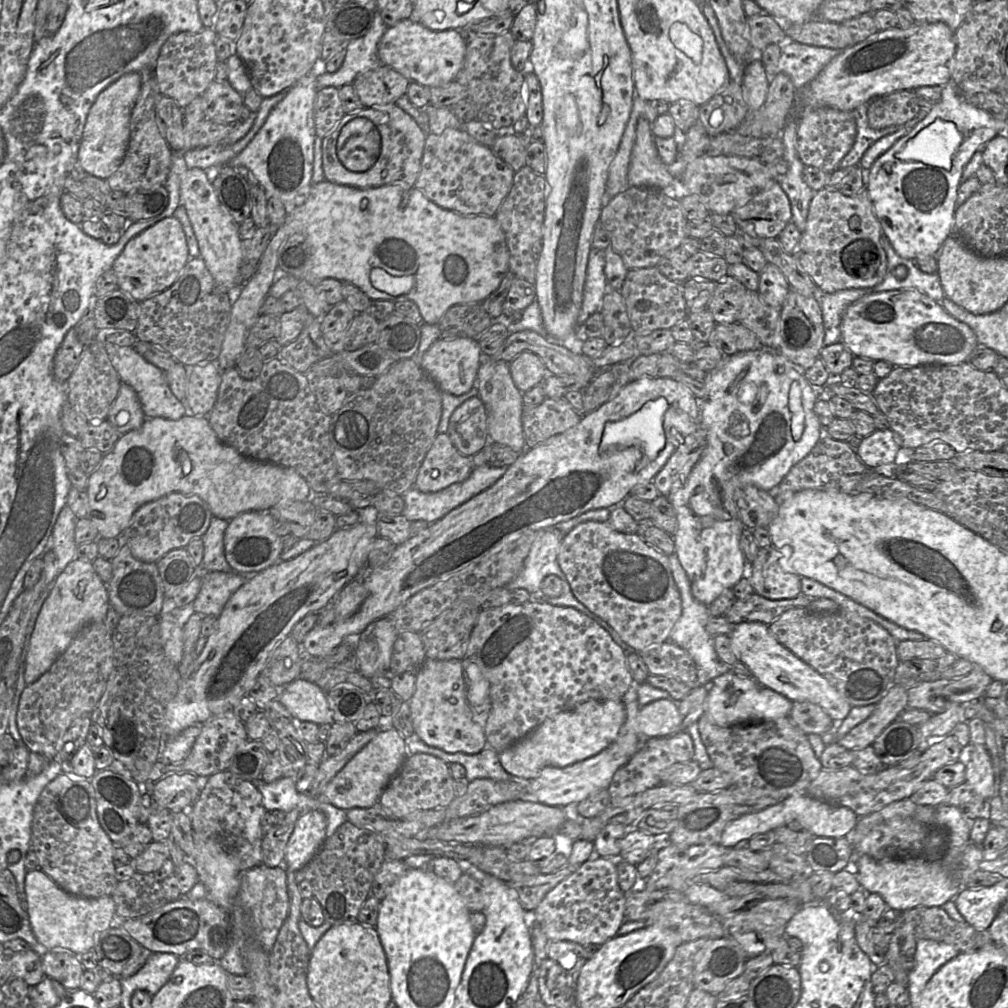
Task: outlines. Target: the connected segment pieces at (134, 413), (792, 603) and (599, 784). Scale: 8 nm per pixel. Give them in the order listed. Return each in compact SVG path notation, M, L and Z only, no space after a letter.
M121 383L107 420L120 435L139 429L143 425L146 417L138 396L131 386Z
M753 593L744 600L735 600L726 612L726 619L732 624L744 622L761 622L770 625L784 612L799 607L808 607L811 598L800 594L796 598L785 600L770 600Z
M632 687L625 694L622 701L626 710L626 720L616 740L598 754L572 765L563 768L553 766L544 767L536 778L525 782L526 792L528 792L530 798L523 800L572 809L576 804L591 794L602 789L608 789L616 771L630 761L641 747L641 741L646 739L639 734L638 713L640 705L635 687Z

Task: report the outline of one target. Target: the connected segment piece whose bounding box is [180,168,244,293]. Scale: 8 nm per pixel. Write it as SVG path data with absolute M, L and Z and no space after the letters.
M188 168L181 176L180 205L186 209L187 216L198 242L200 256L215 282L225 292L243 287L240 266L243 263L239 225L223 209L212 182L206 171L200 168Z

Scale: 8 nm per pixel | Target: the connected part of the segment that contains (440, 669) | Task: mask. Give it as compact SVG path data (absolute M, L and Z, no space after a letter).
M426 659L416 673L416 686L408 701L415 736L428 746L448 753L477 754L488 746L482 724L467 699L460 659Z

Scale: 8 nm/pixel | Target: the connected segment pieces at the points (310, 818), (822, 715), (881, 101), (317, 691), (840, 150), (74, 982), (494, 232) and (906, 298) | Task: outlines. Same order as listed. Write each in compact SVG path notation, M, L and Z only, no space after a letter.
M317 810L303 812L288 840L283 866L292 871L302 870L315 856L327 838L326 816Z
M793 702L789 718L806 735L822 736L832 730L832 718L820 706L811 702Z
M894 91L869 102L868 123L876 130L893 125L903 125L913 119L919 110L920 106L913 91Z
M301 677L281 687L278 700L296 721L308 721L318 725L334 723L327 693L317 684Z
M833 107L802 108L797 128L797 152L805 166L832 173L854 145L857 134L853 111Z
M61 950L41 951L40 955L45 977L60 982L68 991L80 988L85 968L78 955Z
M326 179L312 184L305 201L289 211L285 217L284 223L276 230L270 239L268 246L274 251L284 244L288 237L294 233L304 233L310 242L312 252L312 268L308 270L303 279L286 275L273 282L269 289L269 295L280 299L280 297L289 290L294 290L300 280L305 280L313 286L325 278L335 278L341 282L349 282L361 289L372 300L390 300L413 301L422 316L423 322L428 324L439 324L444 313L453 305L465 304L471 302L482 302L500 285L504 275L509 270L509 251L505 241L504 233L494 216L462 215L444 209L430 199L415 187L402 188L400 186L384 186L371 189L360 189L352 186L334 184Z
M917 289L891 290L863 296L846 309L841 333L841 342L854 357L873 362L882 360L894 367L959 364L965 362L979 344L976 334L967 324L952 317L939 302Z

